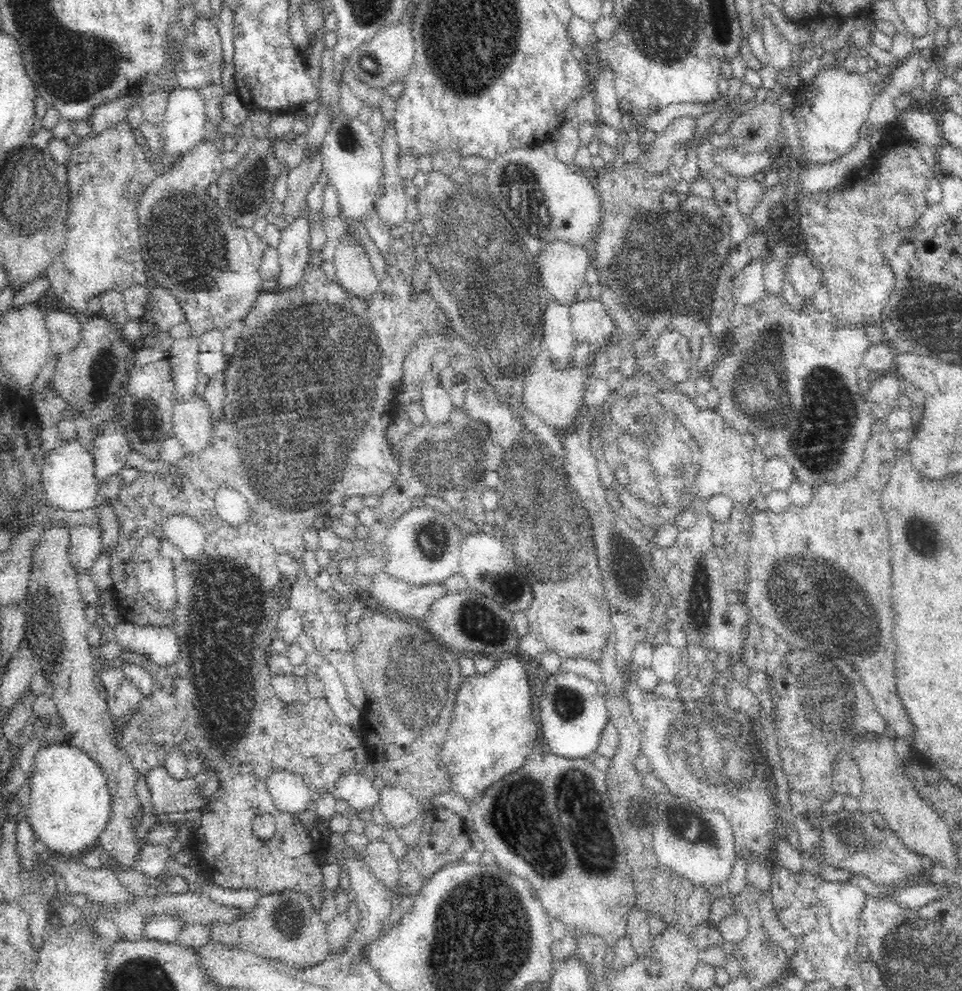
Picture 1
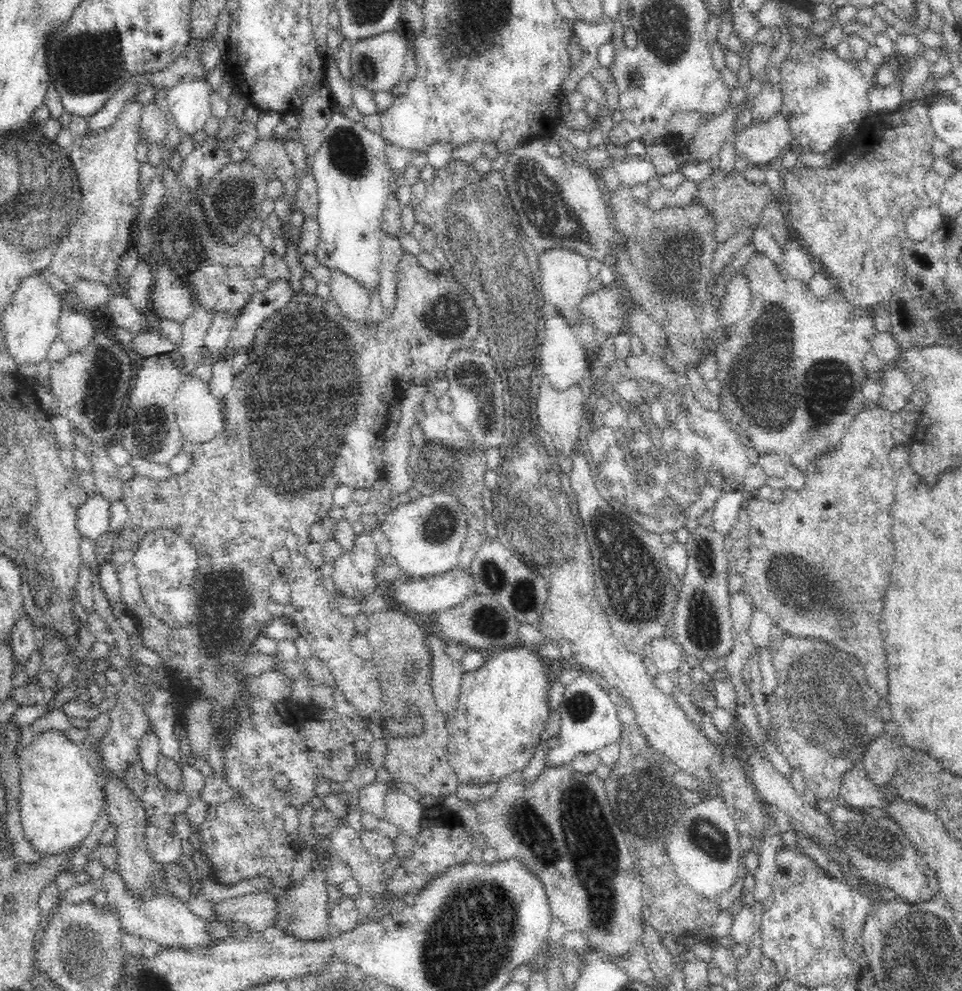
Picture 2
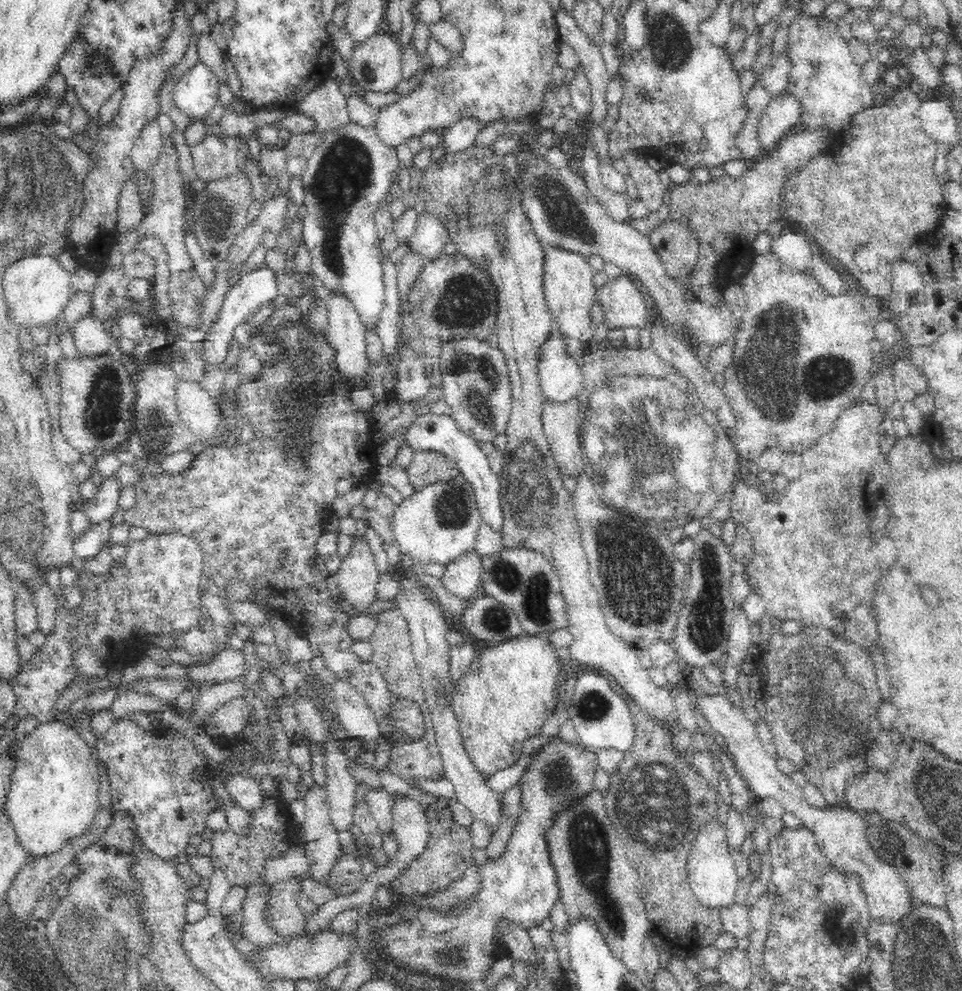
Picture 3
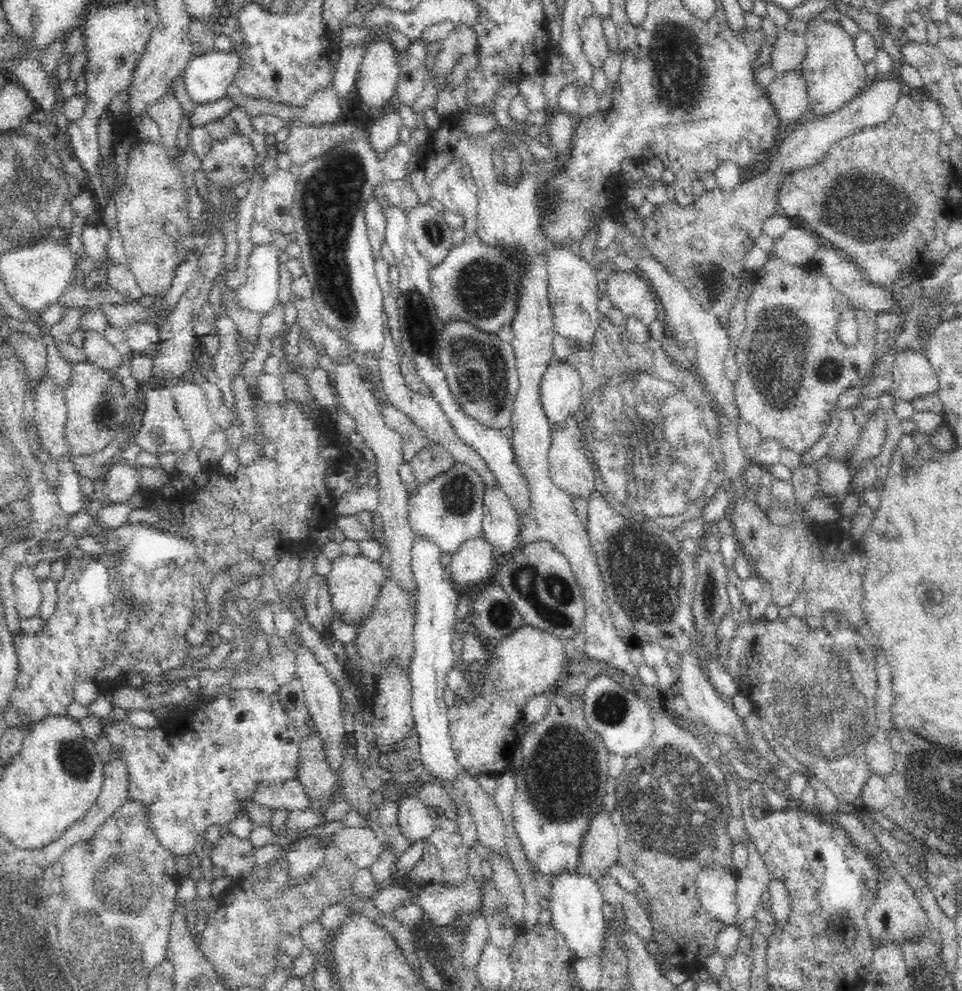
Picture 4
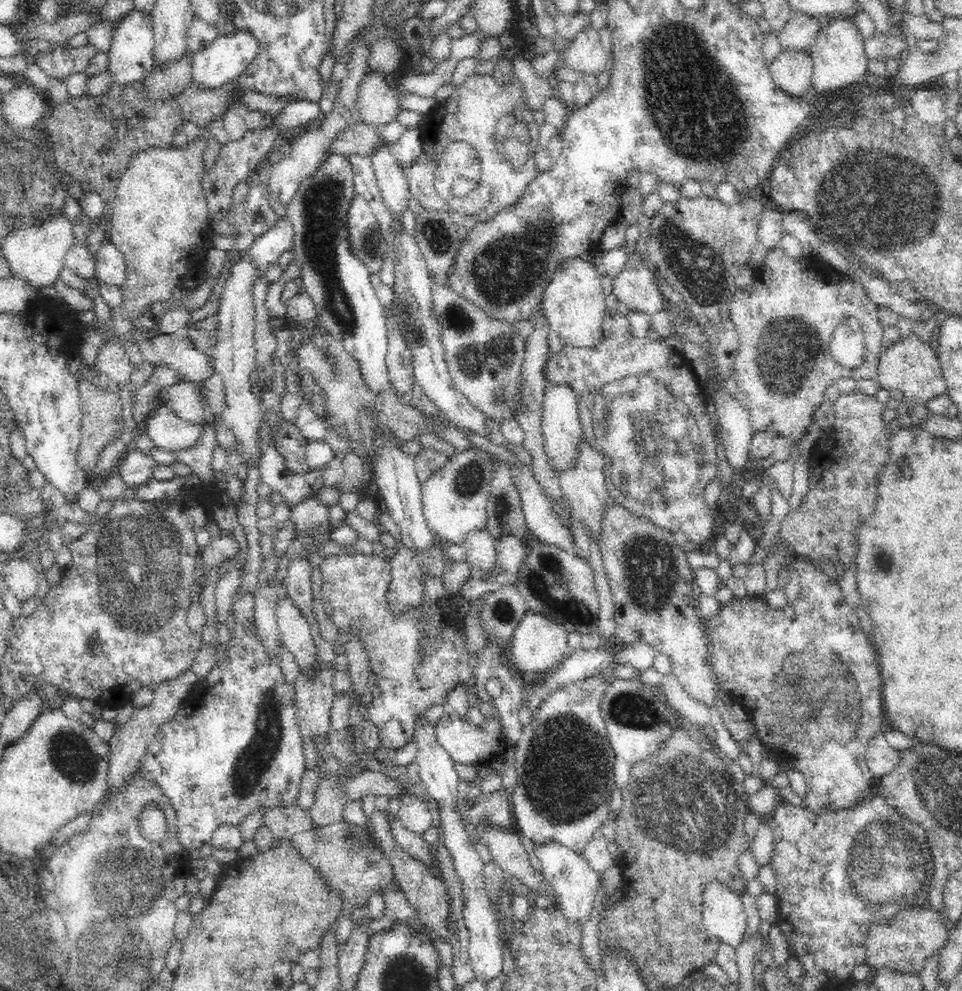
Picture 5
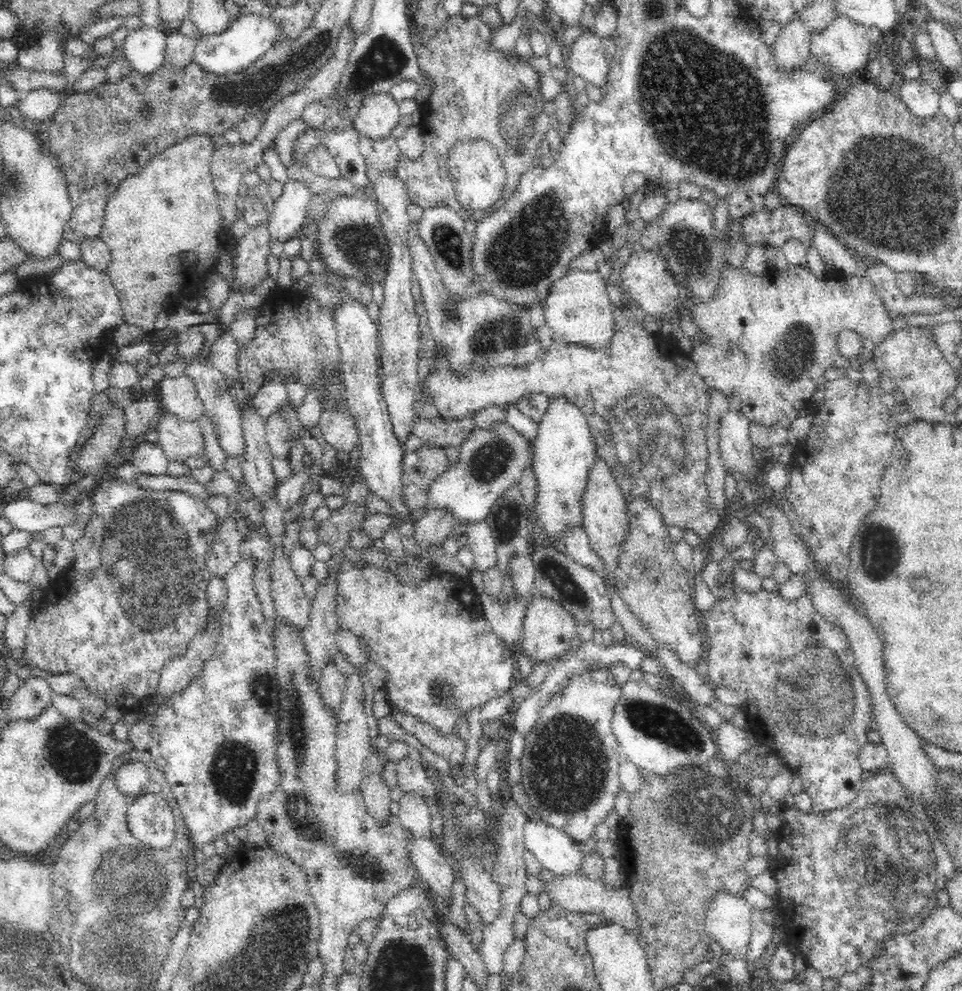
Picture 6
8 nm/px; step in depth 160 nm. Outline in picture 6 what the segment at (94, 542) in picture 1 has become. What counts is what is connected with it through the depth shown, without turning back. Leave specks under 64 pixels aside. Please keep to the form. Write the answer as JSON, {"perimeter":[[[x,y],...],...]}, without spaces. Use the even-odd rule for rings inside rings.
{"perimeter":[[[140,439],[130,448],[130,453],[129,460],[136,472],[146,476],[165,474],[169,460],[156,442]]]}

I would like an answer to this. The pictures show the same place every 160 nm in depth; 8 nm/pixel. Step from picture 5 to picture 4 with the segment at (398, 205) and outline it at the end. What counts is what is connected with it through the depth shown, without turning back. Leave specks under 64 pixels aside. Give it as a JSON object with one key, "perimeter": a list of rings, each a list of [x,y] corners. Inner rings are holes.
{"perimeter":[[[393,108],[382,109],[382,114],[372,122],[369,135],[372,136],[372,147],[378,154],[386,152],[399,143],[398,134],[404,128],[400,110]]]}

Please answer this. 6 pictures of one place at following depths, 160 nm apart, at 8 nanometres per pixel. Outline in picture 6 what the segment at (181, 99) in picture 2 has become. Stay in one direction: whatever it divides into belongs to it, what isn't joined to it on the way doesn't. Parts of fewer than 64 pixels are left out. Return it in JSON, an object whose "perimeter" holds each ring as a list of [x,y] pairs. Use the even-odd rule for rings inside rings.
{"perimeter":[[[238,16],[221,32],[215,35],[203,35],[197,41],[193,55],[196,64],[213,76],[226,76],[236,74],[253,62],[258,61],[275,44],[277,26],[269,20],[257,18],[257,16]]]}

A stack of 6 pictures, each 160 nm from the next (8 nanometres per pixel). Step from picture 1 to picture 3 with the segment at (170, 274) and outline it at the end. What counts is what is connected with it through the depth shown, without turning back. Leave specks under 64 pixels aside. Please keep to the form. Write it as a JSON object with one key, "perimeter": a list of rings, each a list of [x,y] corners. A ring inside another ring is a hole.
{"perimeter":[[[208,134],[190,152],[197,179],[210,182],[246,170],[248,139]]]}

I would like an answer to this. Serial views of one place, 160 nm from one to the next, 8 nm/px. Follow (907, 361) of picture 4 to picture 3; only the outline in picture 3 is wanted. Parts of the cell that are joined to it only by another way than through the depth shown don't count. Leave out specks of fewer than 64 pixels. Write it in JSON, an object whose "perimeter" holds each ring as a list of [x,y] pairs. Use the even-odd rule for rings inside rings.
{"perimeter":[[[896,359],[893,373],[898,402],[915,402],[920,395],[927,393],[928,380],[925,380],[925,376],[922,376],[908,359]]]}

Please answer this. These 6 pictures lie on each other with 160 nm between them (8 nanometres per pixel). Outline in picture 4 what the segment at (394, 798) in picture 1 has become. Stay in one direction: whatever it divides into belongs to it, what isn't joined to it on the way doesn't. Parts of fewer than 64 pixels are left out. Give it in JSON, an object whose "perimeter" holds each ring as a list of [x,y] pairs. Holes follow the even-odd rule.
{"perimeter":[[[416,797],[401,798],[398,804],[397,823],[409,844],[416,844],[428,838],[434,830],[429,808]]]}

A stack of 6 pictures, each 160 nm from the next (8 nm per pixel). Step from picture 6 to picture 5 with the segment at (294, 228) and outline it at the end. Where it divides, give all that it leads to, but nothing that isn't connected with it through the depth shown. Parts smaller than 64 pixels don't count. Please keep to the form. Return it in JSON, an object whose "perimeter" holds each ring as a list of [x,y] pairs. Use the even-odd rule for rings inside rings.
{"perimeter":[[[280,217],[278,224],[255,241],[246,251],[230,256],[230,262],[248,261],[260,279],[265,279],[270,266],[276,265],[280,256],[293,248],[293,228],[287,217]]]}

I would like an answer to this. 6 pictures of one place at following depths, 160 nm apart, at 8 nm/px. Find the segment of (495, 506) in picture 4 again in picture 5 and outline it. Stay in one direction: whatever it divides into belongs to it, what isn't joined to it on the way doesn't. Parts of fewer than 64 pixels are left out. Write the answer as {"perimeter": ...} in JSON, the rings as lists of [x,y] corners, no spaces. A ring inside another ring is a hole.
{"perimeter":[[[500,534],[494,539],[494,546],[500,566],[496,581],[501,585],[515,584],[517,572],[527,553],[526,542],[514,534]]]}

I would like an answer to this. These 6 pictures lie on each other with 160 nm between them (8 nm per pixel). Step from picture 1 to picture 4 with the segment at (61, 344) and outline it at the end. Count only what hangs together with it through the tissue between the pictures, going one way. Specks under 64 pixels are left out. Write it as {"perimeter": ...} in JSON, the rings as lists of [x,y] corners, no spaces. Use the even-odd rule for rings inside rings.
{"perimeter":[[[94,330],[86,331],[84,334],[82,352],[88,363],[103,369],[116,371],[124,362],[124,356],[118,353],[118,350],[104,338],[103,334]]]}

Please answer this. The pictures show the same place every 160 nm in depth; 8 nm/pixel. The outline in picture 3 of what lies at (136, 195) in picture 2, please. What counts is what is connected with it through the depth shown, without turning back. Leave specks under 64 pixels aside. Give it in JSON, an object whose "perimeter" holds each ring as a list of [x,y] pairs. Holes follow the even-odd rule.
{"perimeter":[[[182,4],[178,6],[178,10],[174,10],[174,30],[172,30],[168,40],[164,42],[165,54],[156,59],[147,59],[139,61],[133,68],[128,78],[123,85],[123,99],[119,105],[118,114],[113,118],[112,122],[108,124],[99,124],[97,135],[91,142],[91,147],[87,150],[87,155],[93,160],[93,165],[87,170],[85,179],[83,180],[83,196],[85,206],[80,210],[80,213],[72,221],[72,228],[69,230],[68,240],[66,246],[67,250],[72,252],[72,256],[78,262],[82,262],[85,266],[96,273],[100,273],[99,269],[108,266],[108,257],[110,256],[111,245],[115,244],[116,237],[119,235],[118,229],[118,202],[122,195],[122,188],[126,182],[133,179],[135,172],[134,164],[132,162],[132,148],[136,139],[139,137],[139,132],[142,127],[151,120],[154,120],[159,114],[159,88],[164,84],[166,74],[174,66],[181,62],[187,52],[188,46],[193,41],[191,27],[191,19],[186,16]]]}

